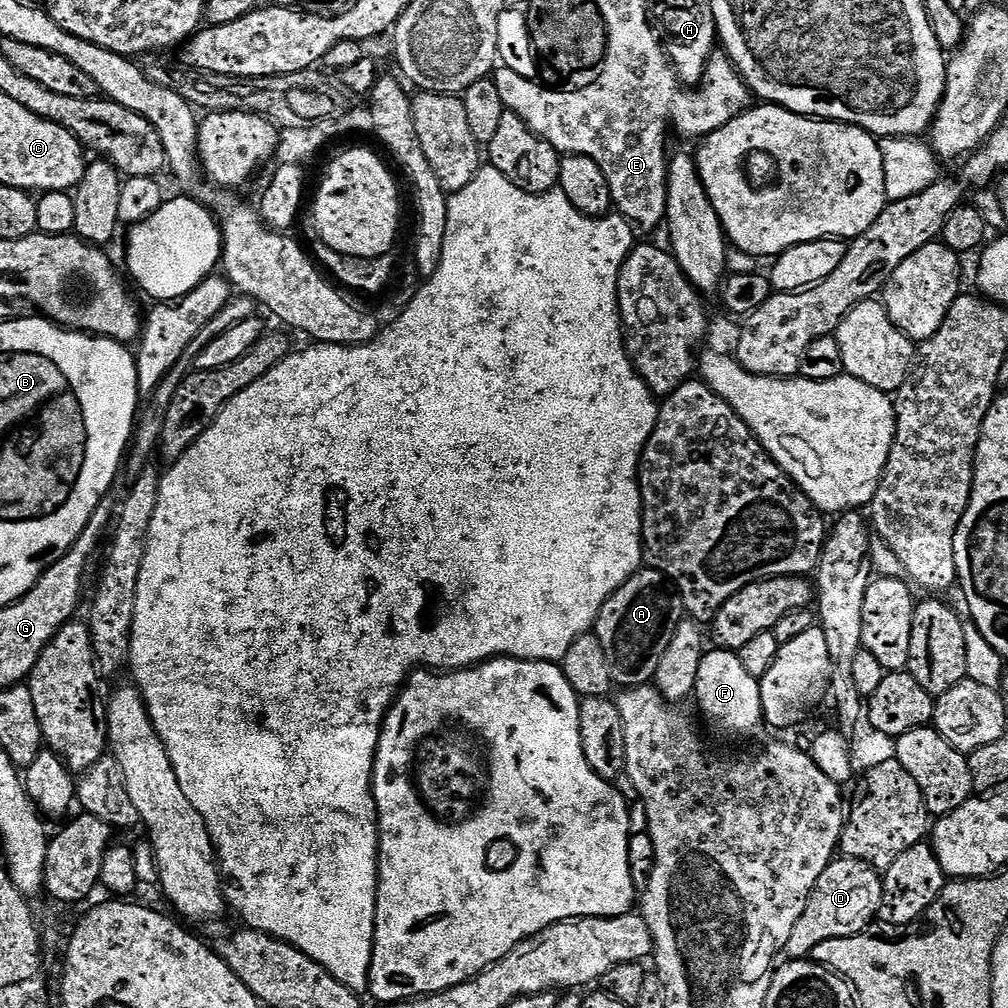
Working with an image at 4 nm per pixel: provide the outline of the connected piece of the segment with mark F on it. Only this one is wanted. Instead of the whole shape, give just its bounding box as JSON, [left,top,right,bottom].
[694,646,764,736]

